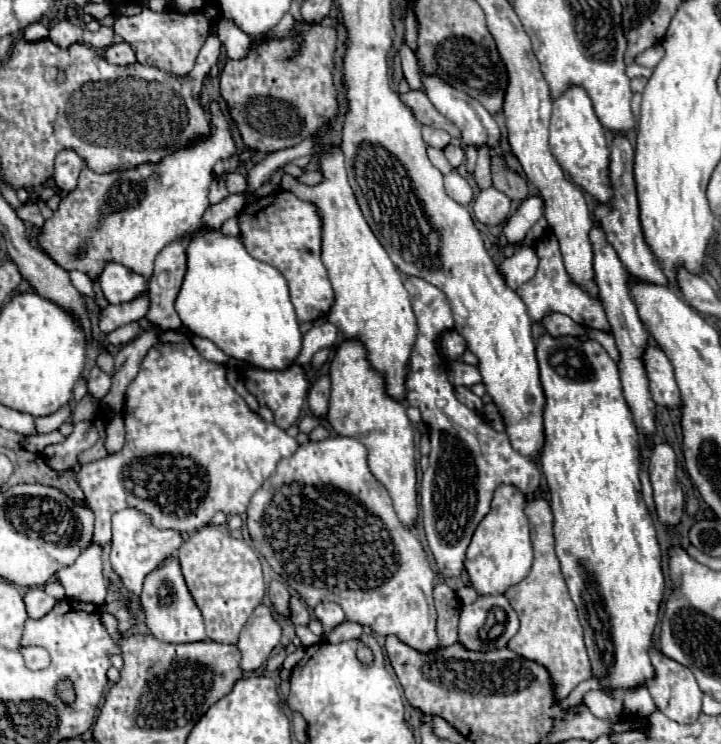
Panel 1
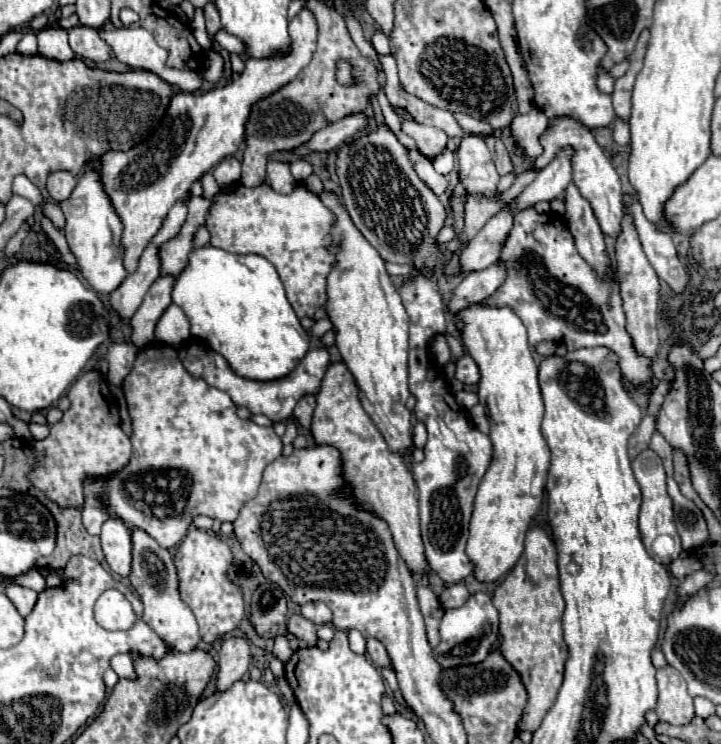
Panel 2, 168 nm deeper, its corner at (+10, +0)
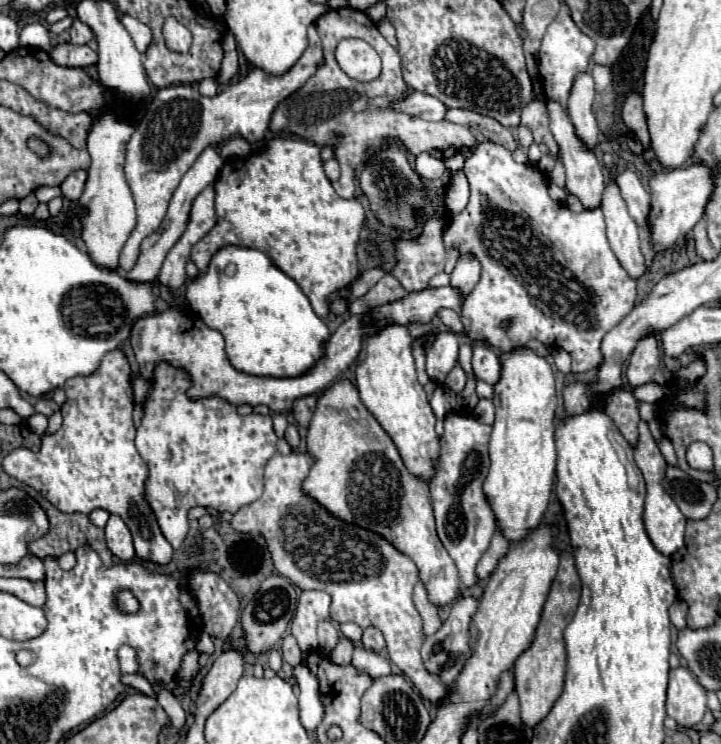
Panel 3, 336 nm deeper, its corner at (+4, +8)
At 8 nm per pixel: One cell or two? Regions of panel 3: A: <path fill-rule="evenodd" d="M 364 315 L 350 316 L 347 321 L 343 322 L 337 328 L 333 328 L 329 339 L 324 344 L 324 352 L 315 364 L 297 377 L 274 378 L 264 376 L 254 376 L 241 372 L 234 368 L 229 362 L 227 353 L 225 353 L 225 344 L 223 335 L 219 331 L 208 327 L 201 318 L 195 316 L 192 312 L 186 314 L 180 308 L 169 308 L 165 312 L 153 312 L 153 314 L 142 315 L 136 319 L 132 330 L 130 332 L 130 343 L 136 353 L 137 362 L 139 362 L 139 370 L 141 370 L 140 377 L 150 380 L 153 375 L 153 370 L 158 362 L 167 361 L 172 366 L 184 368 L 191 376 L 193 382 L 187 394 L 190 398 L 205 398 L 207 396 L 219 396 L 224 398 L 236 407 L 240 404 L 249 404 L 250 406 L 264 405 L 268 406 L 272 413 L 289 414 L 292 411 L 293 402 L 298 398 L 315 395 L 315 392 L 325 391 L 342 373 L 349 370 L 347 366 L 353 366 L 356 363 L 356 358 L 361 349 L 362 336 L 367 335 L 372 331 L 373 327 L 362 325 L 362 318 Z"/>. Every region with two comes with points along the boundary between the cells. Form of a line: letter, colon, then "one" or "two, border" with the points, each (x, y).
A: one

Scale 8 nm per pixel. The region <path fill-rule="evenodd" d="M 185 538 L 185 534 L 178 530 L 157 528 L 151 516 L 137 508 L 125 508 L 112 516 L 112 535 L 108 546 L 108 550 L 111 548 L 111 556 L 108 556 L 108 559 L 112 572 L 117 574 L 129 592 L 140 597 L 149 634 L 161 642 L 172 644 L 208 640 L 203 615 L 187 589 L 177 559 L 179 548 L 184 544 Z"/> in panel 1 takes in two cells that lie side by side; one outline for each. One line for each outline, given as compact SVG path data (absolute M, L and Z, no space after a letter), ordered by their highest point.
M137 508L120 510L112 516L112 535L108 546L108 550L111 548L108 559L112 572L117 574L129 592L140 597L147 575L164 566L167 559L177 558L185 538L185 534L178 530L157 528L151 516Z
M177 558L167 559L164 566L147 575L140 601L145 624L153 638L172 644L208 640L203 615L187 589Z

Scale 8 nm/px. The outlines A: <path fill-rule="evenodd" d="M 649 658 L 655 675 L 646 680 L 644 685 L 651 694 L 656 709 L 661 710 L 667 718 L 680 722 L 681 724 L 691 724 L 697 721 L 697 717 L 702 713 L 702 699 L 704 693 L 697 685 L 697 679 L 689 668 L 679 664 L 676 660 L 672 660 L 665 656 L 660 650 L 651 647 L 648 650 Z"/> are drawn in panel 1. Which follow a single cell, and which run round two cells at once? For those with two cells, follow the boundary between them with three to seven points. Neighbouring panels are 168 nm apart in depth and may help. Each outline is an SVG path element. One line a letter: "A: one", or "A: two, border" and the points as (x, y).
A: one

